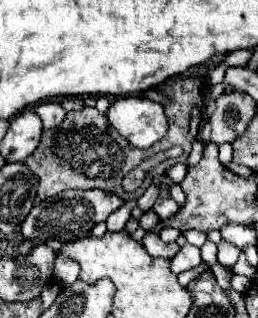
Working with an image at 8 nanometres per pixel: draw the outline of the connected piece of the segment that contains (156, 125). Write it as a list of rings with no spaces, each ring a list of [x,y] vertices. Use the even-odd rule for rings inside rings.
[[[120,97],[110,105],[106,117],[110,125],[138,149],[148,149],[168,131],[162,105],[150,99]]]

